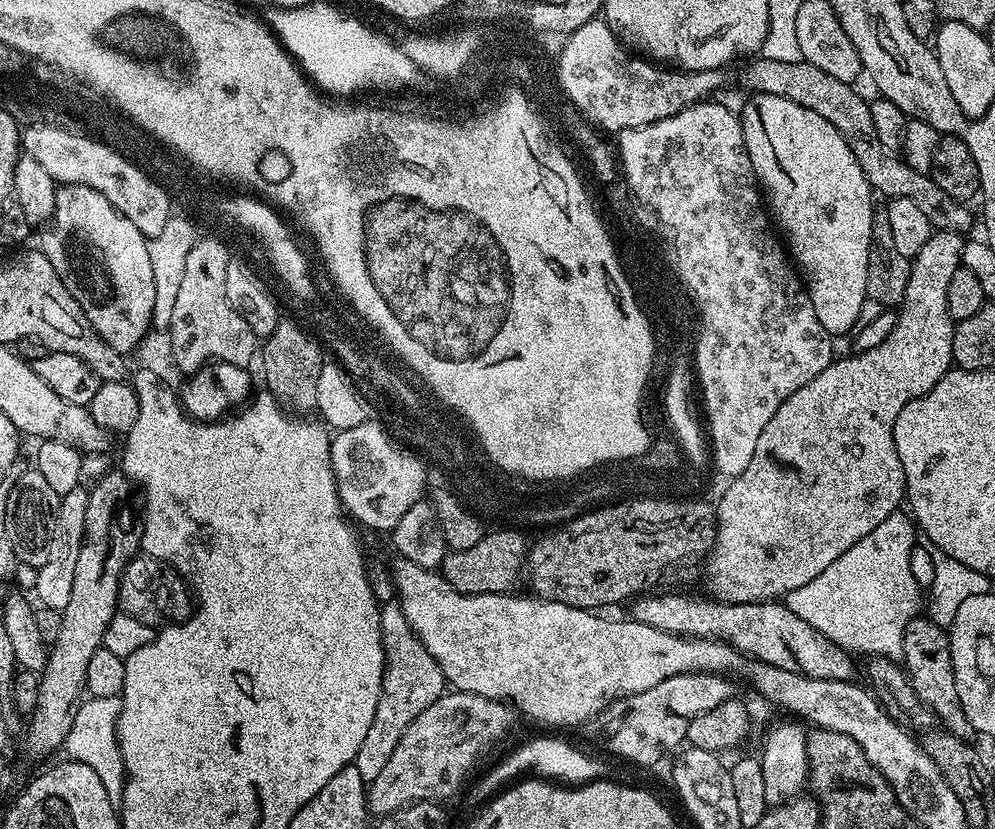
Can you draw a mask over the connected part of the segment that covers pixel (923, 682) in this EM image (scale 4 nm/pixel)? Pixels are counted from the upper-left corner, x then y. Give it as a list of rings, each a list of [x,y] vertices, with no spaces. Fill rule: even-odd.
[[[927,618],[911,620],[902,638],[902,650],[902,667],[912,682],[915,699],[919,703],[921,700],[940,719],[943,731],[954,734],[959,740],[971,741],[974,733],[966,718],[966,710],[962,710],[962,702],[958,702],[958,686],[954,682],[954,662],[950,658],[950,638],[946,629]]]

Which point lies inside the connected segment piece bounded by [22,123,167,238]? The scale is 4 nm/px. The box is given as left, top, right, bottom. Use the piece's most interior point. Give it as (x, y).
(70, 157)

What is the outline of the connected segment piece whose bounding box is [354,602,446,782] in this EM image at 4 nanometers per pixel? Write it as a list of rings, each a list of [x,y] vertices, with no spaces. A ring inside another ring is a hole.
[[[389,602],[381,607],[380,633],[386,661],[384,681],[378,698],[378,710],[374,710],[374,722],[370,722],[370,730],[366,730],[366,739],[362,746],[358,746],[354,761],[358,774],[362,774],[365,782],[378,777],[414,718],[446,692],[446,681],[438,662],[430,654],[430,650],[422,646],[410,622],[406,622],[399,603]]]

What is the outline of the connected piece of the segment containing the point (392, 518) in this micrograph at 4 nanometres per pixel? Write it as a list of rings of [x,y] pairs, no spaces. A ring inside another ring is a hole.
[[[369,422],[337,431],[330,440],[330,462],[345,513],[357,525],[365,524],[376,532],[391,533],[402,514],[425,495],[424,483],[428,480],[425,461],[415,451],[397,443],[383,423]]]

